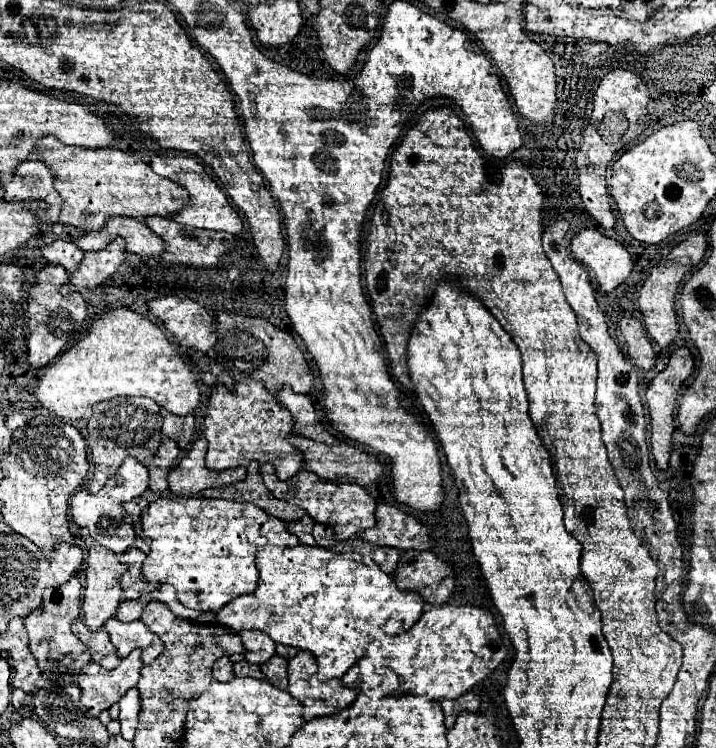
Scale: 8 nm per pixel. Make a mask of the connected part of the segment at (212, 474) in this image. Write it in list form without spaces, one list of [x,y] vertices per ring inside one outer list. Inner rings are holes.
[[[200,436],[190,452],[176,462],[168,476],[168,488],[174,496],[192,496],[206,488],[220,488],[246,478],[246,468],[208,470],[204,466],[204,438]]]

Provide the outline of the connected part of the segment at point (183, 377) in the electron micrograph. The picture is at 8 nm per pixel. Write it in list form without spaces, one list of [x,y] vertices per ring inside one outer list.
[[[118,308],[102,314],[80,342],[64,350],[50,364],[50,368],[44,370],[38,386],[38,402],[56,416],[80,420],[90,418],[91,408],[96,402],[110,400],[116,396],[148,396],[158,406],[166,408],[170,414],[186,416],[188,412],[192,414],[200,404],[200,390],[196,378],[198,374],[190,370],[188,364],[184,364],[184,358],[180,358],[176,346],[166,338],[164,330],[158,324],[152,324],[150,320],[128,308]]]

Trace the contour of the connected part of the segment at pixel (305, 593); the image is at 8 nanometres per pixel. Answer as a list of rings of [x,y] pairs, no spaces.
[[[264,546],[256,552],[256,568],[258,568],[258,586],[252,594],[242,594],[216,614],[216,620],[232,628],[240,630],[262,630],[274,642],[294,646],[298,650],[308,650],[314,654],[318,662],[318,676],[322,680],[342,678],[350,666],[354,666],[366,652],[366,646],[386,636],[400,636],[408,628],[412,628],[424,612],[422,598],[416,592],[400,592],[394,584],[394,578],[384,574],[378,564],[366,562],[356,552],[338,554],[320,546],[304,546],[296,548],[278,548]]]

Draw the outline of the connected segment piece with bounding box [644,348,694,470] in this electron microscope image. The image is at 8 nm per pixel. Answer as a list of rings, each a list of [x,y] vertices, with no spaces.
[[[678,348],[672,356],[668,366],[650,382],[648,390],[646,390],[646,404],[648,404],[648,412],[650,412],[650,442],[652,442],[652,454],[654,454],[654,462],[660,470],[668,468],[668,460],[672,454],[672,432],[674,432],[674,408],[676,408],[676,396],[680,392],[680,388],[684,386],[684,382],[692,376],[694,372],[694,360],[688,352],[688,348]]]

